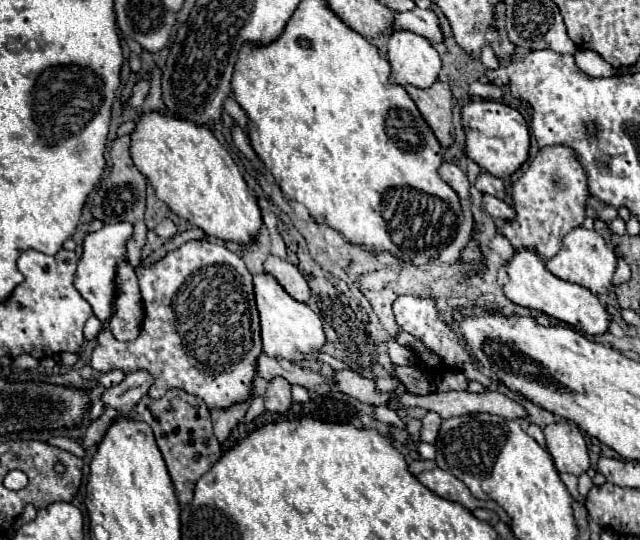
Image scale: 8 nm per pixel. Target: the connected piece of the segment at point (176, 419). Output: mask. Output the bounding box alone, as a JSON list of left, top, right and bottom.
[133,388,221,506]

